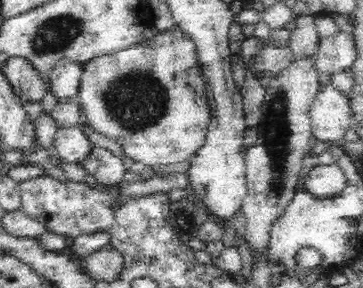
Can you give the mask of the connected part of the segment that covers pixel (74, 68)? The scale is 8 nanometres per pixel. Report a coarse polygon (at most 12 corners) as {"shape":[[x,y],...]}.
{"shape":[[60,59],[48,76],[60,100],[79,91],[83,63]]}

